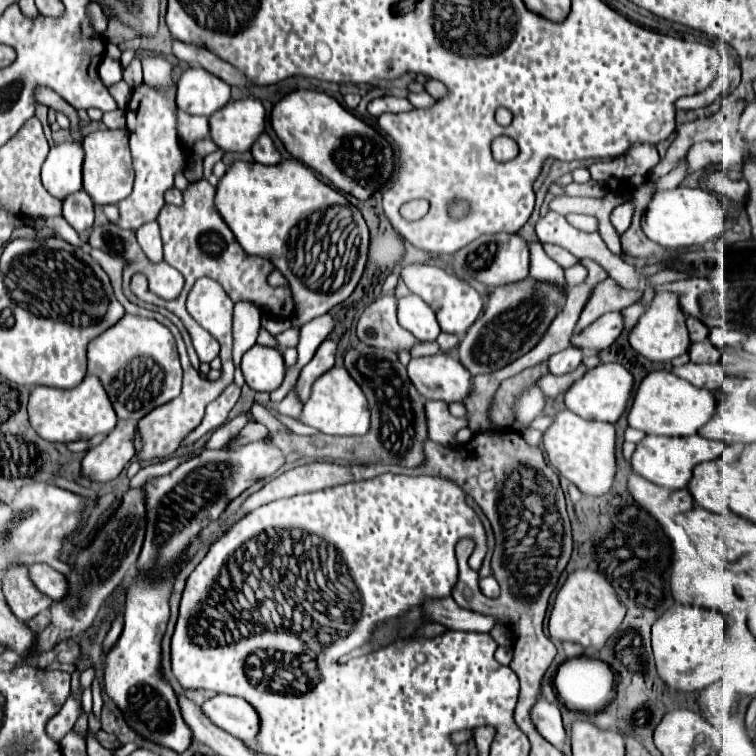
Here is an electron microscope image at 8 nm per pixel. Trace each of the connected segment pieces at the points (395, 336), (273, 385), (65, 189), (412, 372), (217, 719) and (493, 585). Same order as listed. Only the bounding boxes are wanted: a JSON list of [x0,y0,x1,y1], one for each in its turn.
[[358,294,418,352],[242,344,286,394],[42,142,84,200],[408,352,470,404],[200,694,258,742],[480,576,500,598]]

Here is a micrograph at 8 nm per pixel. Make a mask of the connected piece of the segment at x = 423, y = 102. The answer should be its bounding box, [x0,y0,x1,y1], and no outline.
[408,92,436,108]

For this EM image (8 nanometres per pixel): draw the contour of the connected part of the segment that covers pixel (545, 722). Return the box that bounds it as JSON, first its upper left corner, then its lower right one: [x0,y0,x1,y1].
[532,698,566,748]

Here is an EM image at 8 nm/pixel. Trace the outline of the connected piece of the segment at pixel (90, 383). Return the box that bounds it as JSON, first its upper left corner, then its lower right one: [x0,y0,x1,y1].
[28,376,118,442]

